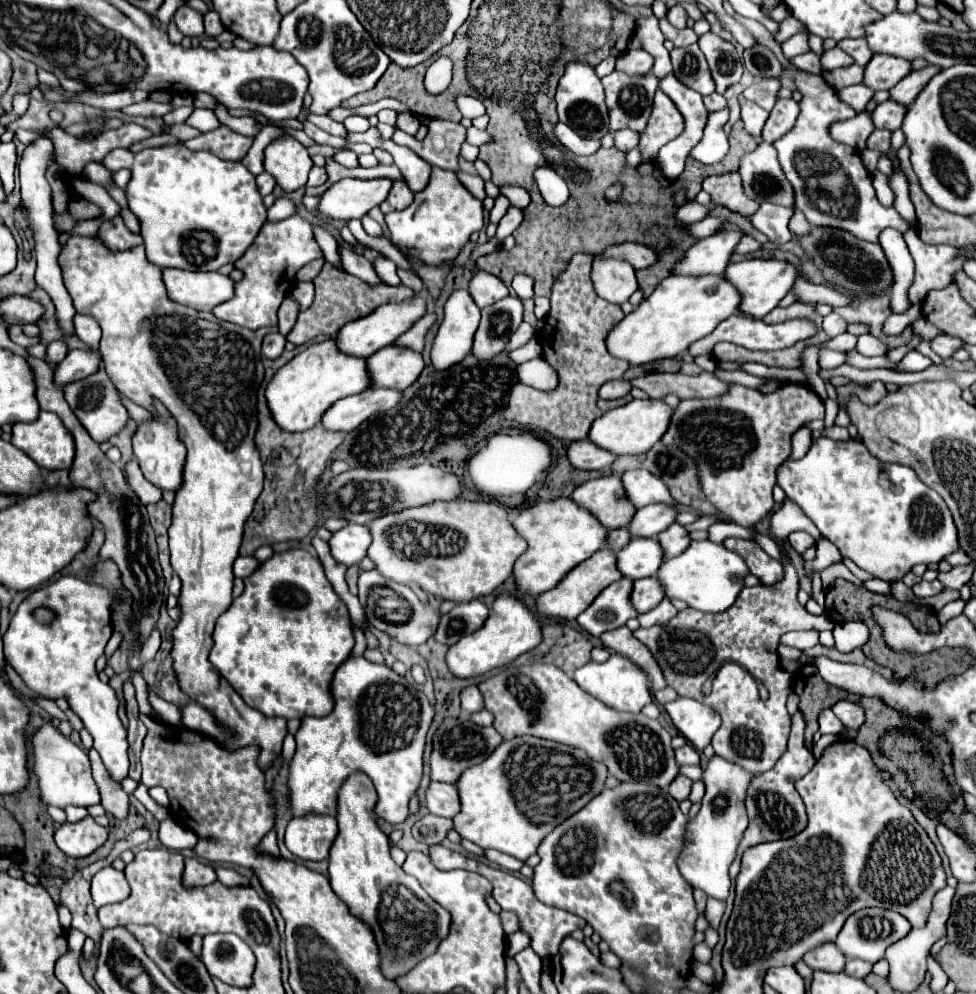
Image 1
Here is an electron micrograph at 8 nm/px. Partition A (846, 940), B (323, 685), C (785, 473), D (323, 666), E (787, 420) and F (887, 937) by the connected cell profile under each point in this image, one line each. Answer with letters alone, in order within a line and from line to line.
A F
B D
C
E

